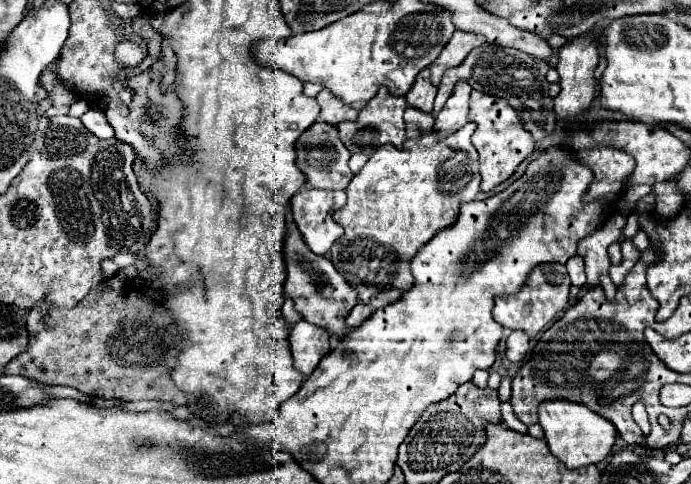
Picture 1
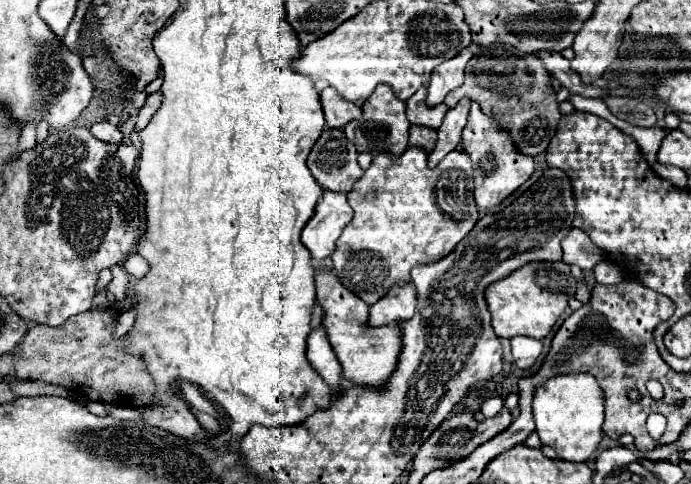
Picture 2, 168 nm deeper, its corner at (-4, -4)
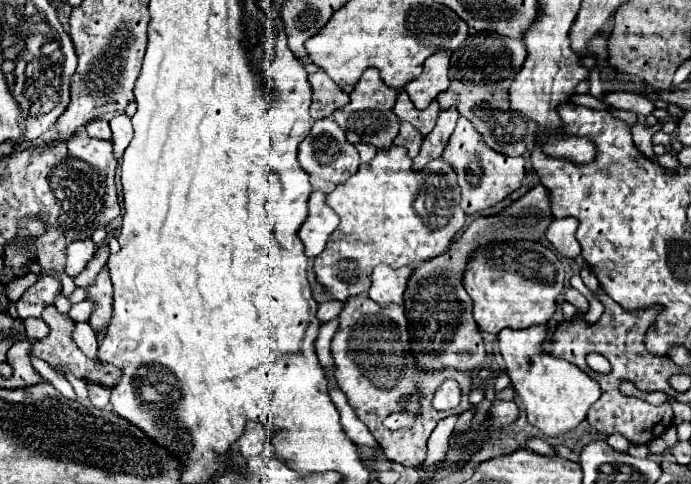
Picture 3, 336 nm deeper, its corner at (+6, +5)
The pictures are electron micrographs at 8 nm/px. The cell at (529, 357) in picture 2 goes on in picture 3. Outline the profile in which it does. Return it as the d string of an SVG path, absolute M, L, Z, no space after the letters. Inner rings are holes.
M546 325L530 329L502 329L498 333L500 353L506 361L506 371L510 375L512 387L520 395L528 423L538 427L546 437L560 437L576 429L584 419L592 403L600 397L600 385L586 371L576 365L554 359L542 351L546 339Z

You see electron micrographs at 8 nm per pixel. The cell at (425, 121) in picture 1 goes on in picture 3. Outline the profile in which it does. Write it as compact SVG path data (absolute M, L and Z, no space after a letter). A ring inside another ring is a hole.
M404 121L402 127L400 127L400 133L394 139L394 145L404 145L408 149L408 157L414 159L418 155L418 151L420 151L422 139L424 139L422 133L418 133L418 129L414 125L410 125L410 123Z

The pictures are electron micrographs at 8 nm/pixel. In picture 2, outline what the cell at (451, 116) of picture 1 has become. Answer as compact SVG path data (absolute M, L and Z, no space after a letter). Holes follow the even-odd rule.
M460 100L456 108L450 108L444 116L442 126L438 128L438 142L434 152L428 156L428 166L436 168L436 164L452 150L456 150L456 146L460 144L460 136L462 130L466 126L466 118L468 118L468 110L470 110L470 100Z

